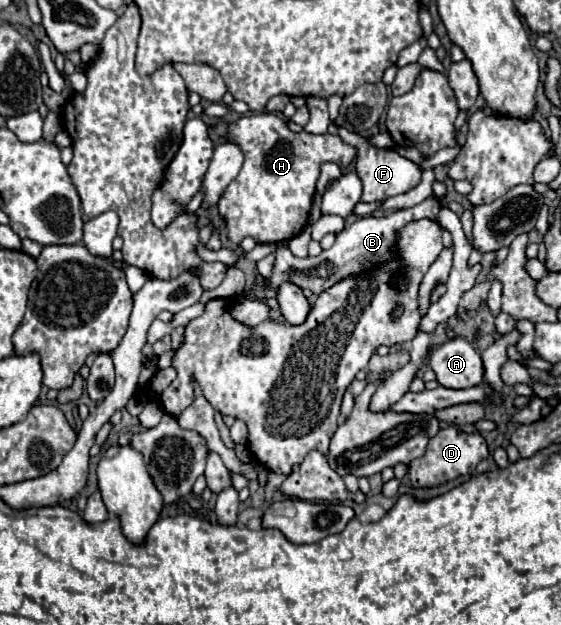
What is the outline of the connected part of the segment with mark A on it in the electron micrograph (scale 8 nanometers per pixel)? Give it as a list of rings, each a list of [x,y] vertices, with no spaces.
[[[451,338],[435,346],[425,360],[445,388],[473,388],[483,382],[481,356],[465,338]]]

